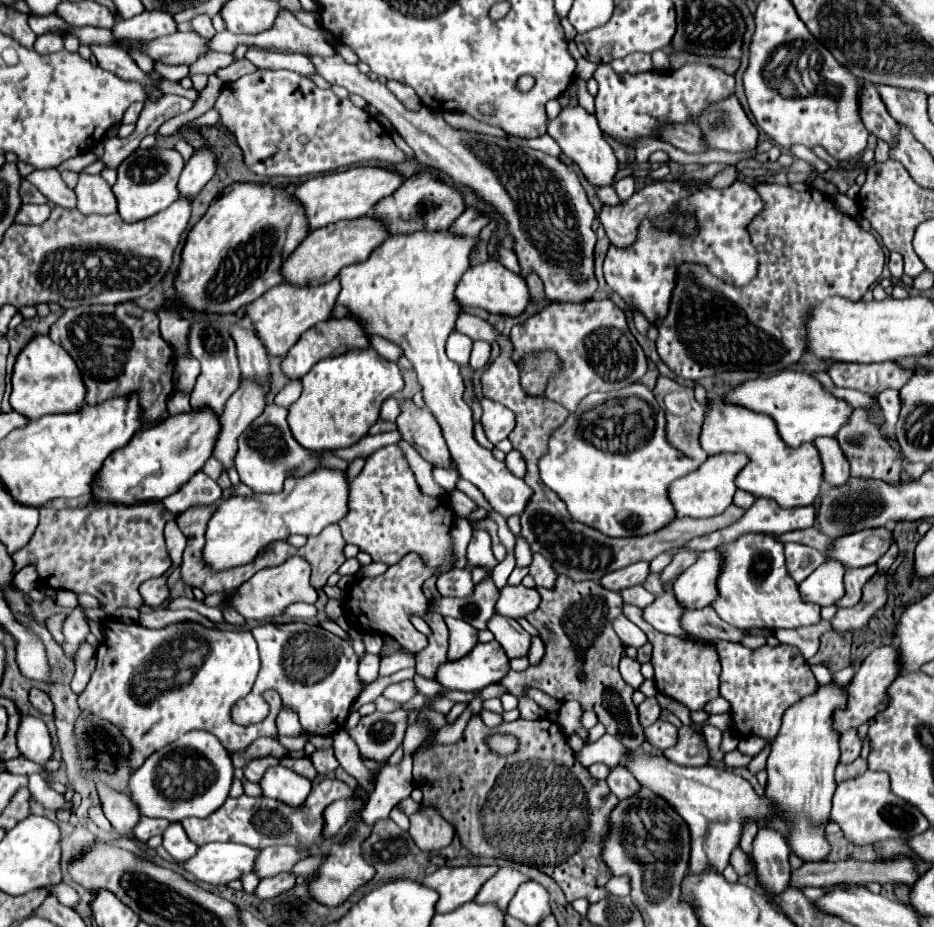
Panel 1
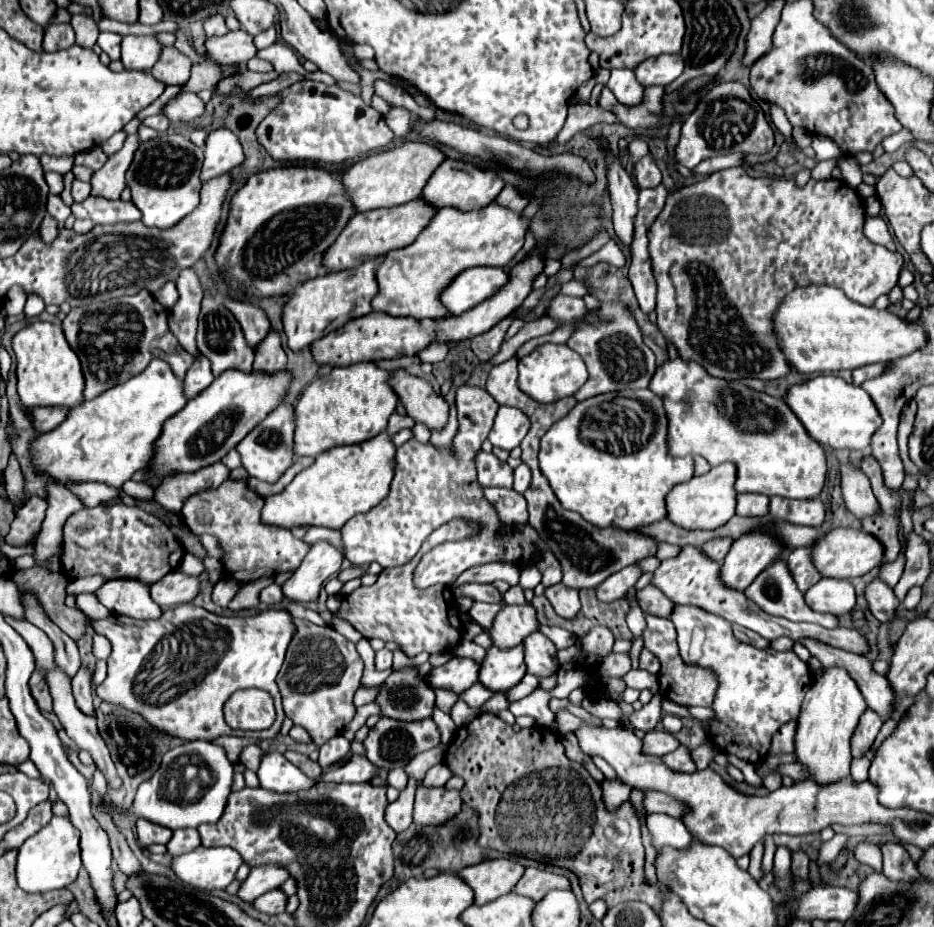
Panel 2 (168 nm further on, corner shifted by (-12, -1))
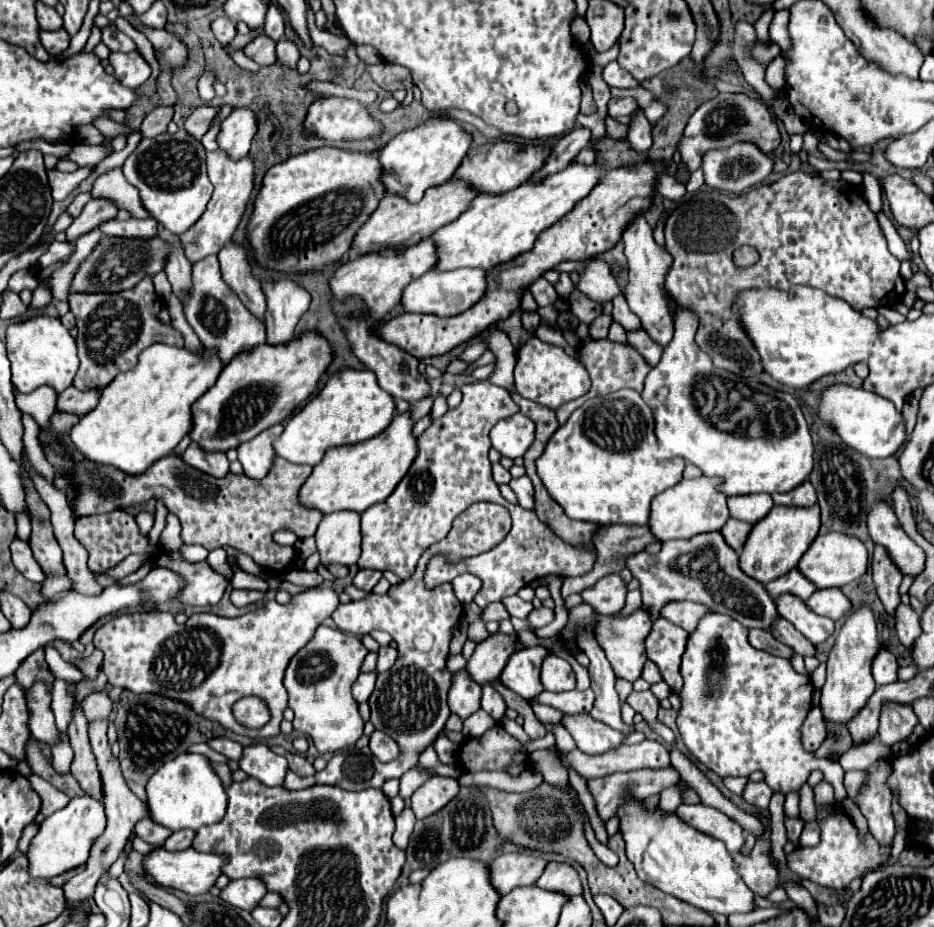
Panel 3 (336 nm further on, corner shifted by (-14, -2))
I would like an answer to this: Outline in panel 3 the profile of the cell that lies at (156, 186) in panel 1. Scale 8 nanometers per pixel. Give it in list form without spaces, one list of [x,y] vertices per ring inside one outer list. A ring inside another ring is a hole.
[[[184,129],[178,133],[162,133],[154,139],[142,139],[134,153],[124,163],[124,175],[142,195],[144,207],[176,235],[186,233],[206,211],[212,197],[212,183],[206,175],[206,151],[200,141]]]

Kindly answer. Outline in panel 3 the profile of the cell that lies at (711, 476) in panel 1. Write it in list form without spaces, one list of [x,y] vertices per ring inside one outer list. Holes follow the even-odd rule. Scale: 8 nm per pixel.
[[[698,477],[692,481],[682,479],[666,493],[656,495],[652,499],[648,527],[650,527],[650,533],[664,543],[670,539],[690,539],[698,533],[720,531],[728,519],[730,519],[730,511],[726,507],[726,497],[718,491],[718,485],[714,483],[714,479]]]

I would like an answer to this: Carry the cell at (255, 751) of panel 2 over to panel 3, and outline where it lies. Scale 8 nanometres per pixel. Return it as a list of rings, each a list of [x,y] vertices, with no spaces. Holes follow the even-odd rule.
[[[226,737],[210,739],[208,745],[210,745],[214,751],[218,751],[218,753],[222,753],[222,755],[226,755],[228,759],[234,759],[234,761],[238,761],[238,755],[242,755],[242,745],[236,743],[236,741],[232,741],[232,739],[226,739]]]

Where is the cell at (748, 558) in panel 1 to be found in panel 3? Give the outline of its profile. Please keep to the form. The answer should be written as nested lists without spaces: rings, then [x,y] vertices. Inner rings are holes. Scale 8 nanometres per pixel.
[[[782,595],[782,599],[774,599],[778,603],[778,613],[788,619],[812,645],[824,643],[834,633],[834,621],[814,615],[802,599],[794,599],[794,595]]]

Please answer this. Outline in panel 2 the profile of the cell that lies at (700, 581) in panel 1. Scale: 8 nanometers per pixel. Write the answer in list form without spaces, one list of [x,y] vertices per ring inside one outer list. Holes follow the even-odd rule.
[[[752,532],[734,540],[720,566],[720,582],[732,590],[746,590],[752,578],[782,556],[782,546],[774,542],[768,532]]]

